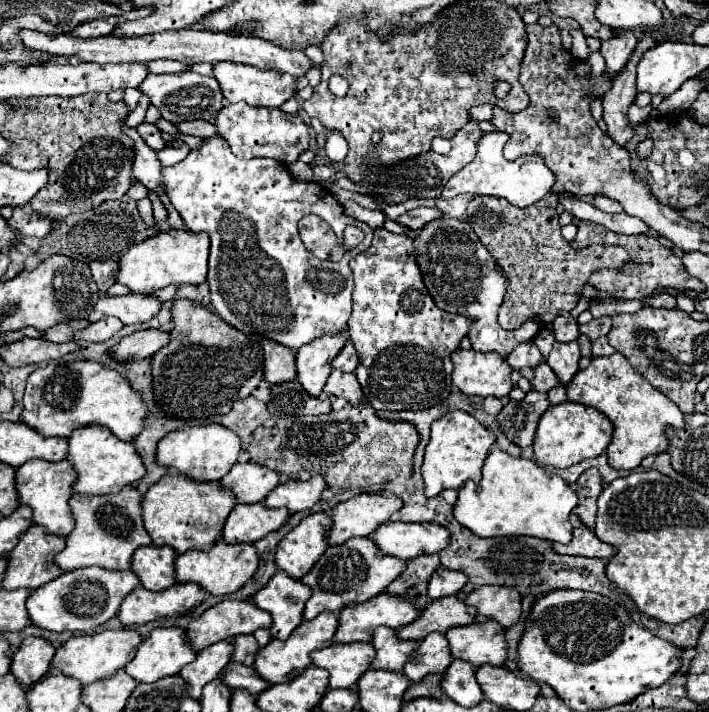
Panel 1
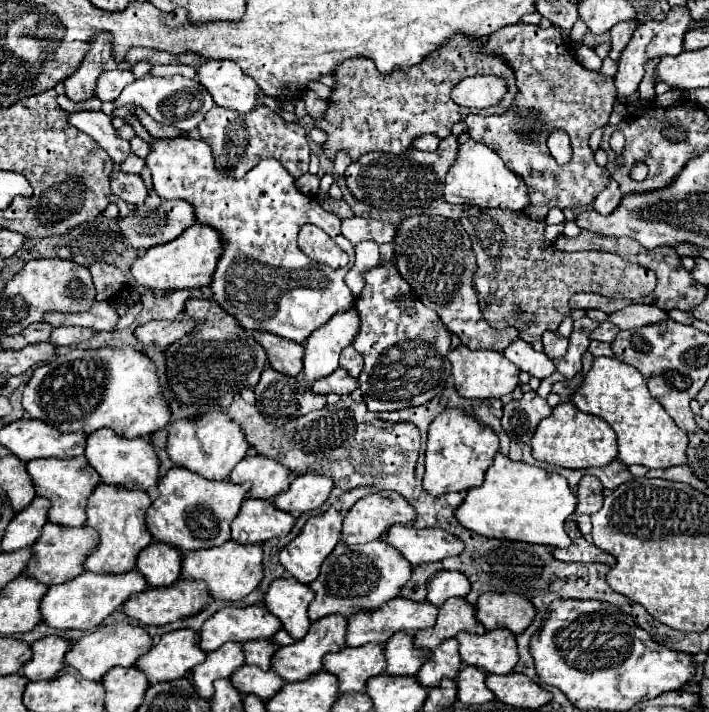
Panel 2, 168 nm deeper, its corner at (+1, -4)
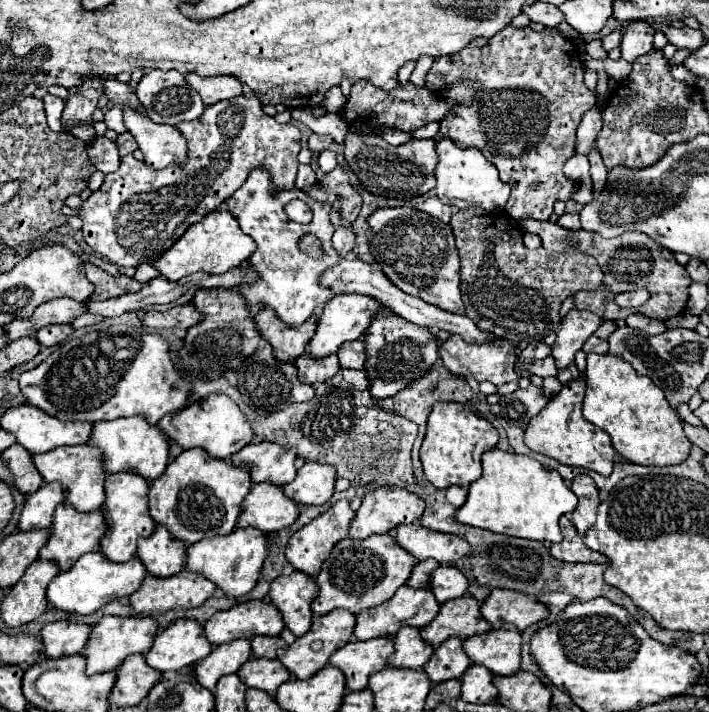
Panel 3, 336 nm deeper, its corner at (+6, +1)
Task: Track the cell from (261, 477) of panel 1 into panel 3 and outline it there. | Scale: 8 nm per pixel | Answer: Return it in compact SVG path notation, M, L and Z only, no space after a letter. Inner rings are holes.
M259 441L243 447L231 457L235 467L247 467L253 483L287 485L295 479L295 451L285 451L277 443Z

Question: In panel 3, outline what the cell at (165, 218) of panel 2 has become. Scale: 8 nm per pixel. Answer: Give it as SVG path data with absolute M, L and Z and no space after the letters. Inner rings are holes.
M233 97L211 107L205 107L203 117L195 121L183 121L177 129L185 135L189 145L189 161L185 165L169 165L167 169L155 171L145 163L137 161L133 155L121 157L121 165L117 171L107 173L103 185L79 207L79 215L83 217L83 237L87 245L99 255L107 257L111 263L121 267L137 267L139 263L151 263L163 251L167 251L189 225L201 221L207 213L215 211L227 197L239 189L239 185L247 179L249 171L257 165L269 169L273 183L279 189L291 189L297 177L297 153L301 151L299 129L291 123L277 123L273 117L263 113L261 101L253 97Z

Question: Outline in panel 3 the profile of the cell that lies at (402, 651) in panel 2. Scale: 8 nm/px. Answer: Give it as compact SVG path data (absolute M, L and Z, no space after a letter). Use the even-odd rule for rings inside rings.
M403 627L395 633L395 653L389 657L391 667L407 667L407 669L419 669L423 667L431 655L433 647L427 645L419 637L419 629L415 627Z

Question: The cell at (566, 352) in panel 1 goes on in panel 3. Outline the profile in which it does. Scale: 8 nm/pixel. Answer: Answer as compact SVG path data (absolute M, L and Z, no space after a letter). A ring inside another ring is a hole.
M569 311L569 315L561 321L561 331L557 333L557 341L551 353L555 357L557 369L565 369L573 363L575 353L583 347L587 337L591 337L601 323L603 321L591 311Z

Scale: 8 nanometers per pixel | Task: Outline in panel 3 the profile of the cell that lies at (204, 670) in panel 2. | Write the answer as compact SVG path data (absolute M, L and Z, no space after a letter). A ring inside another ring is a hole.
M235 639L213 647L213 653L195 665L195 677L199 685L213 691L219 677L237 673L237 669L251 657L249 639Z

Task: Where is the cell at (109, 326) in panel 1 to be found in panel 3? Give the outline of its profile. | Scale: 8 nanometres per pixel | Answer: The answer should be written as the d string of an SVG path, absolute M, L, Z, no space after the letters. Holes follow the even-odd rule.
M47 325L43 329L37 331L35 339L45 345L45 347L51 347L51 345L57 345L61 341L65 341L75 329L71 325Z

